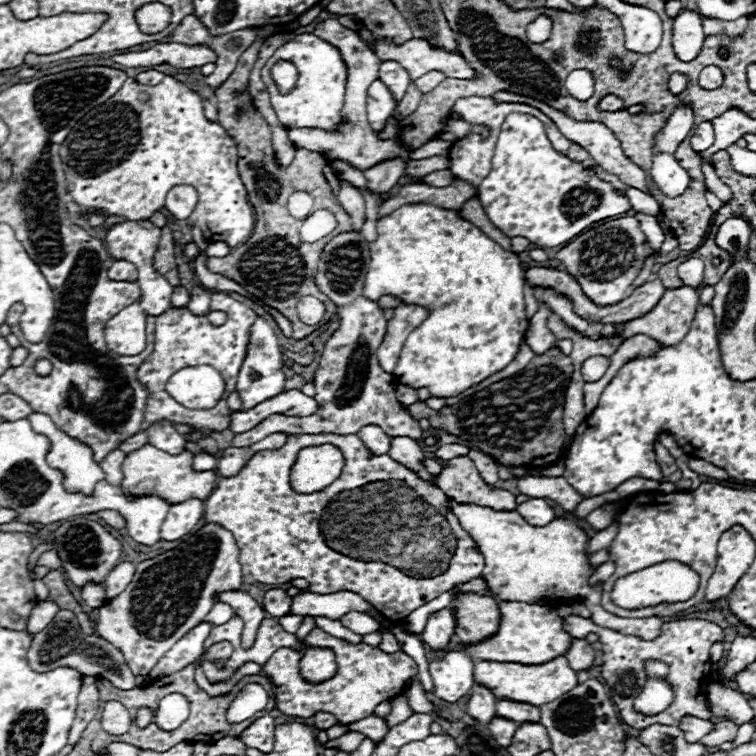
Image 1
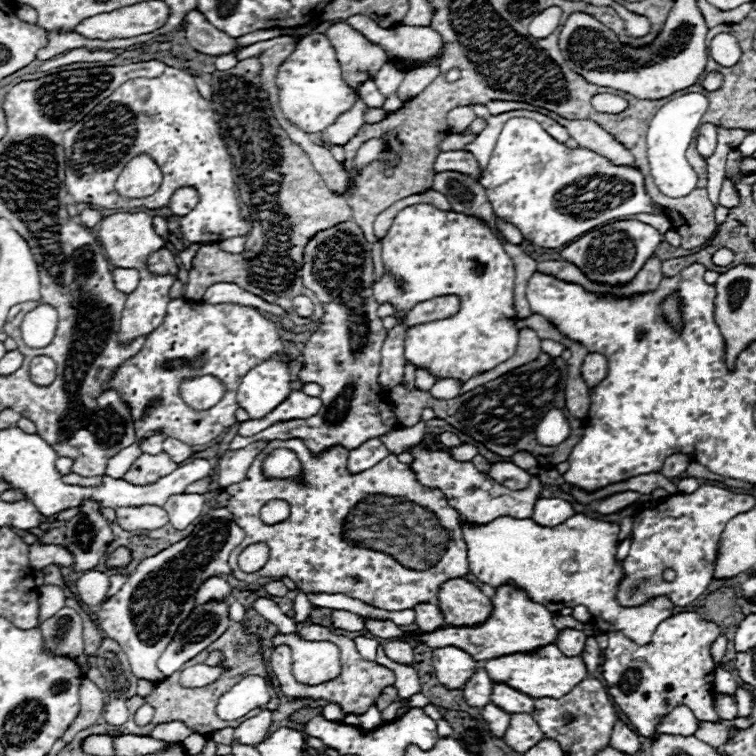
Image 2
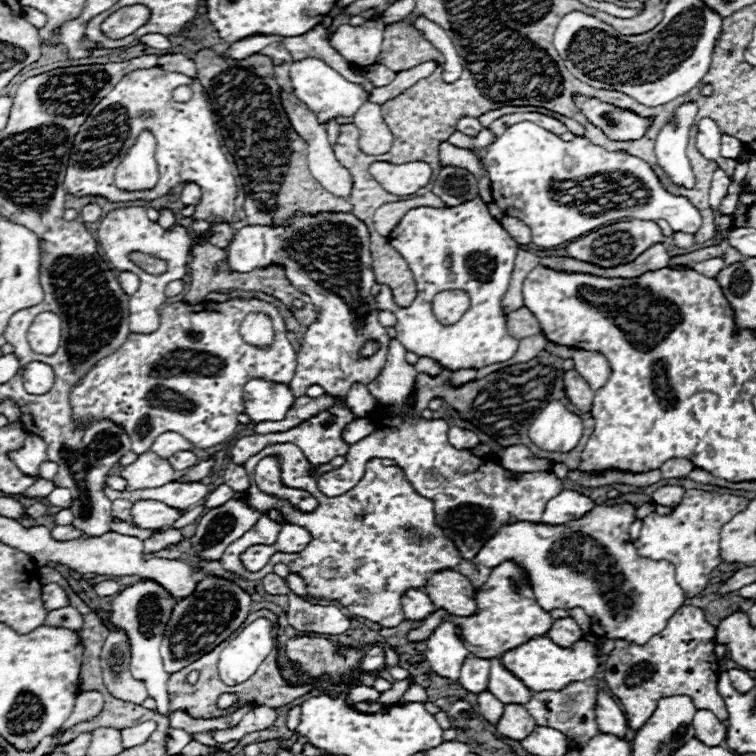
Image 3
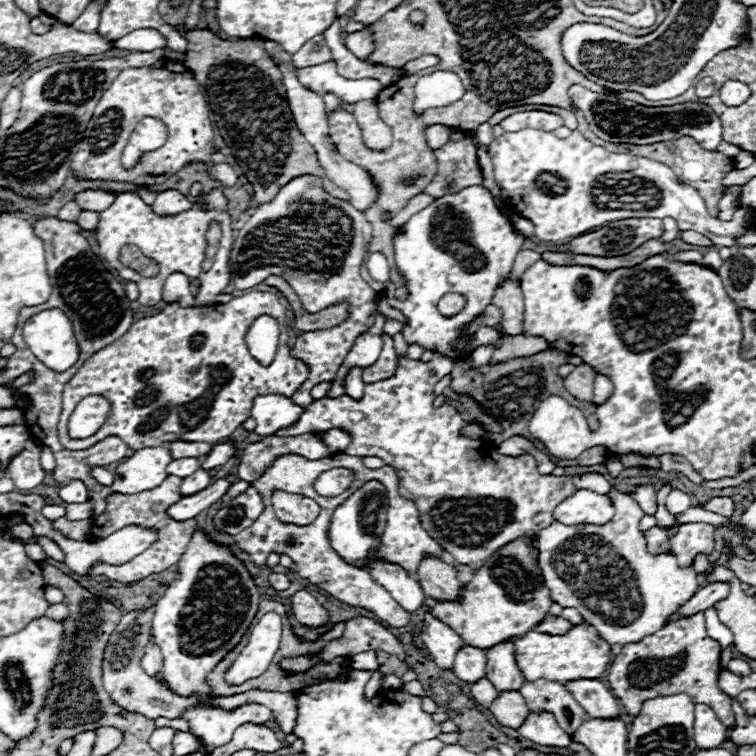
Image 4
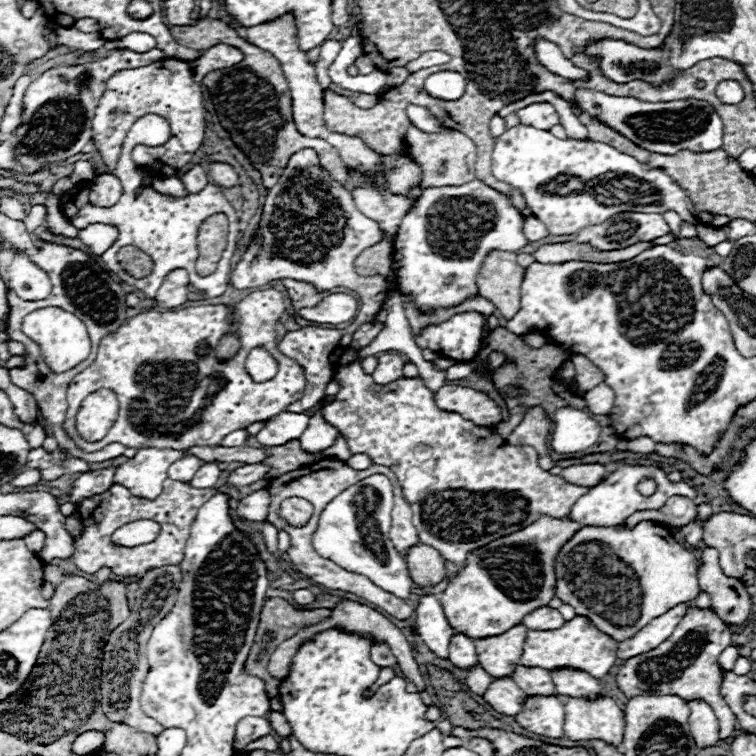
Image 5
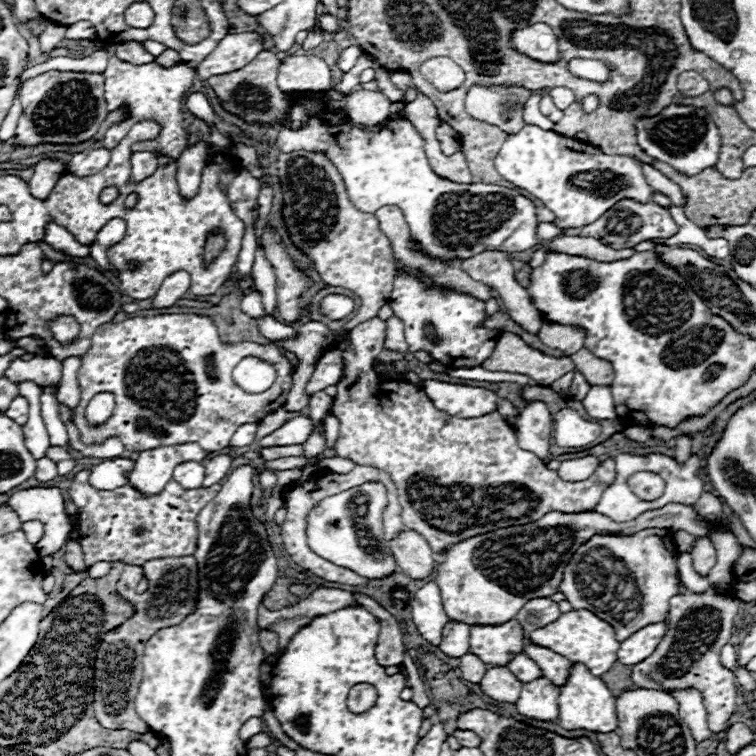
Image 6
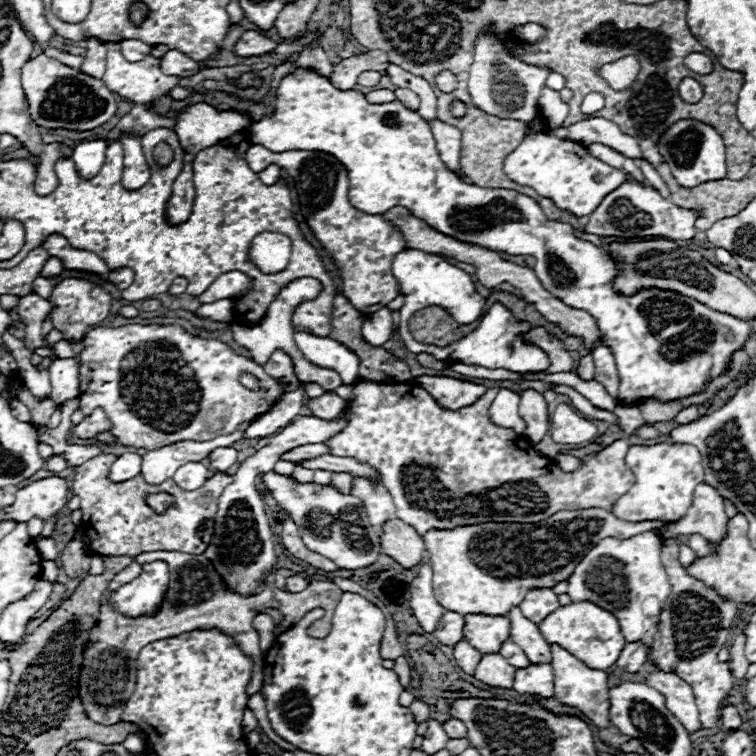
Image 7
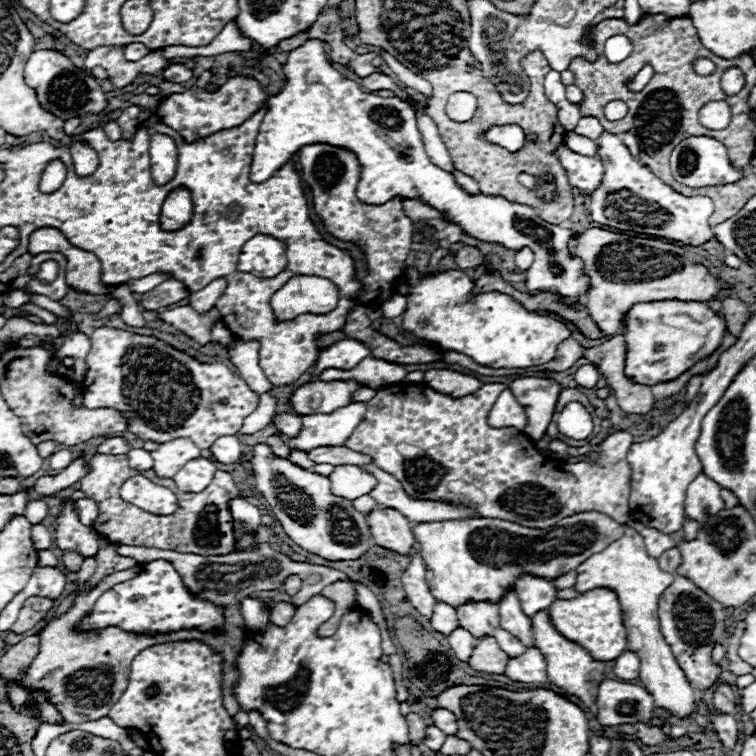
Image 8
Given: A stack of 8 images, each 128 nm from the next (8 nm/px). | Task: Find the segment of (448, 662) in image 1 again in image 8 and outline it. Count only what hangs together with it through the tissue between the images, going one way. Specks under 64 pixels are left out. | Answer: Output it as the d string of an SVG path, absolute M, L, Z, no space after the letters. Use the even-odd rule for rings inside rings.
M414 554L410 566L406 568L404 576L402 576L402 584L406 590L406 596L410 600L410 604L424 616L424 618L432 618L434 606L438 604L436 598L430 594L430 588L426 584L426 566L424 560Z

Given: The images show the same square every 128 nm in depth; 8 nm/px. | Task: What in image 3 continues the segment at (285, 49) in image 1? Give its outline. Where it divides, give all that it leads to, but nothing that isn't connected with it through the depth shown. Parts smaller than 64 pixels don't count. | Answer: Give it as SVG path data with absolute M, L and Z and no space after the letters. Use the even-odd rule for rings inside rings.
M304 58L304 60L292 62L290 82L294 88L294 96L302 100L310 112L316 112L316 118L320 124L326 124L328 120L340 118L340 116L354 116L356 110L368 100L368 94L358 84L344 80L334 68L330 68L320 58Z

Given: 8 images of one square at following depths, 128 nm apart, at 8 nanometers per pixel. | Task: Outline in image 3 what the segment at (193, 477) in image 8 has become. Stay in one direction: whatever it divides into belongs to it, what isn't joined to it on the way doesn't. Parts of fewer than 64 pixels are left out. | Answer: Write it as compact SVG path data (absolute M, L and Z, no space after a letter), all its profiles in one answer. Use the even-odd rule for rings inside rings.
M176 452L174 456L170 456L168 458L170 460L170 464L172 464L172 468L174 470L186 470L186 468L190 468L192 464L196 464L196 454L194 452Z

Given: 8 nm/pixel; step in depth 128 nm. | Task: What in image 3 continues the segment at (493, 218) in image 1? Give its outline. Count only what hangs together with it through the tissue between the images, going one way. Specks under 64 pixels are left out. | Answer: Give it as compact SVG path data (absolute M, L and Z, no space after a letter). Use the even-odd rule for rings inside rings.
M518 122L510 126L494 144L488 146L488 152L482 156L482 164L488 170L490 182L492 182L492 198L494 204L512 218L522 220L532 230L532 242L542 248L554 248L566 242L572 242L574 238L588 234L596 228L608 226L610 222L620 220L658 220L664 218L672 226L674 232L688 232L694 234L702 218L698 210L682 196L668 194L658 176L652 172L652 168L626 152L608 152L602 146L592 144L586 138L576 136L572 142L564 142L556 134L540 128L534 122ZM596 172L624 172L644 182L644 188L648 190L648 198L644 204L638 204L634 208L618 210L618 214L604 214L604 216L580 216L572 204L556 204L550 196L550 184L552 182L564 182L564 180L578 180L584 176L594 176Z

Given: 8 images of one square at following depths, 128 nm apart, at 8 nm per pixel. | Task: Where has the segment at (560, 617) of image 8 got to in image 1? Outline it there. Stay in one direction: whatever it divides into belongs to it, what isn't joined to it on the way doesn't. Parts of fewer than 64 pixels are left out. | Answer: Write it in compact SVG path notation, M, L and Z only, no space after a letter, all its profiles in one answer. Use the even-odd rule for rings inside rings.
M558 656L550 664L536 664L536 666L526 666L526 664L516 664L516 662L480 660L474 664L474 682L490 688L498 700L514 700L514 702L524 702L532 706L542 706L546 702L552 702L564 692L570 692L578 684L576 670L570 668L564 656Z

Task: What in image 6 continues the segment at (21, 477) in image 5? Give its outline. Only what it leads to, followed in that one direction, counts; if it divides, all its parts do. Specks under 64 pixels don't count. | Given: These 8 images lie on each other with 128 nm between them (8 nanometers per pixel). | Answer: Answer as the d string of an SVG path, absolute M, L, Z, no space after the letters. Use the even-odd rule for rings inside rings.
M40 458L36 460L36 472L34 472L34 478L38 482L48 482L52 478L56 478L56 464L48 458Z

